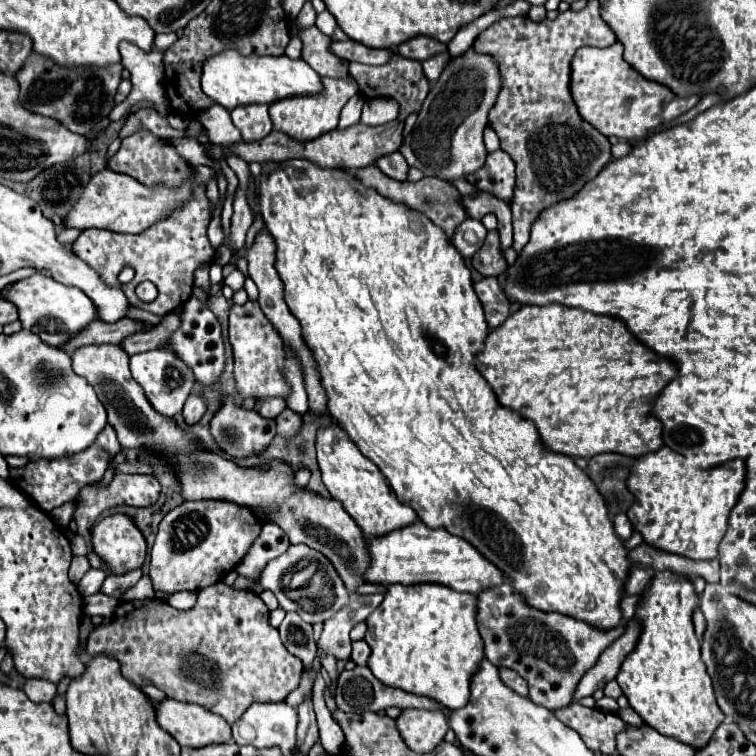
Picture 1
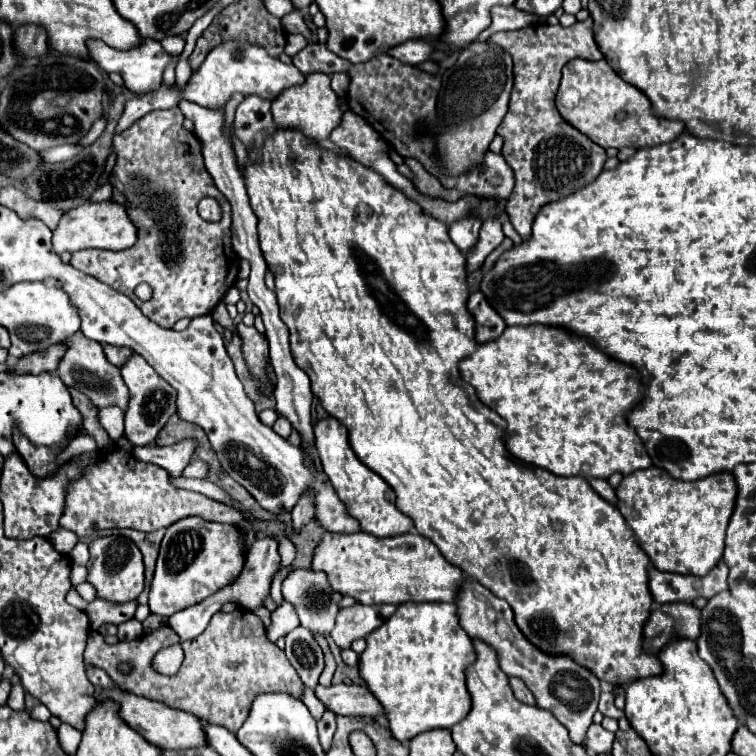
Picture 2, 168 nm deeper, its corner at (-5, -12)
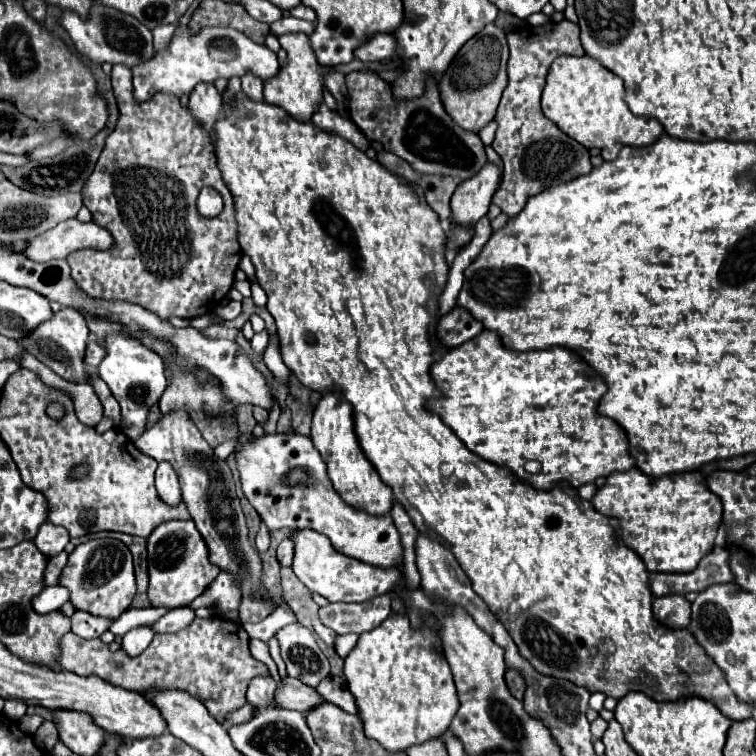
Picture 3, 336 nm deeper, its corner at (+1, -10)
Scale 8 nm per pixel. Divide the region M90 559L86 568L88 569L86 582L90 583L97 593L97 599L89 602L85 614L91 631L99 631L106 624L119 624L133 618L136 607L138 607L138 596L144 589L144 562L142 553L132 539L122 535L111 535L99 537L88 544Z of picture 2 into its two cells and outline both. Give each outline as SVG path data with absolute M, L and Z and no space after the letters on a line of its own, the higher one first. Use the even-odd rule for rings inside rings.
M122 535L99 537L88 544L90 559L86 582L90 583L97 593L97 597L108 603L125 604L137 601L144 589L144 562L142 553L132 539Z
M97 598L88 603L85 614L88 615L91 631L99 631L100 627L106 624L114 624L117 627L119 624L132 619L138 605L137 601L113 604Z

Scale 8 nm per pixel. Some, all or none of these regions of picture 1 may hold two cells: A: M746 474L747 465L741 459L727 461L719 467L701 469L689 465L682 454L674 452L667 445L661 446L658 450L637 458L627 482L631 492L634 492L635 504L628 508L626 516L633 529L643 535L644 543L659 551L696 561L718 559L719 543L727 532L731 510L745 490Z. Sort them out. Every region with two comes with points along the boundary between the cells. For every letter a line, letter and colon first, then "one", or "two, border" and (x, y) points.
A: one

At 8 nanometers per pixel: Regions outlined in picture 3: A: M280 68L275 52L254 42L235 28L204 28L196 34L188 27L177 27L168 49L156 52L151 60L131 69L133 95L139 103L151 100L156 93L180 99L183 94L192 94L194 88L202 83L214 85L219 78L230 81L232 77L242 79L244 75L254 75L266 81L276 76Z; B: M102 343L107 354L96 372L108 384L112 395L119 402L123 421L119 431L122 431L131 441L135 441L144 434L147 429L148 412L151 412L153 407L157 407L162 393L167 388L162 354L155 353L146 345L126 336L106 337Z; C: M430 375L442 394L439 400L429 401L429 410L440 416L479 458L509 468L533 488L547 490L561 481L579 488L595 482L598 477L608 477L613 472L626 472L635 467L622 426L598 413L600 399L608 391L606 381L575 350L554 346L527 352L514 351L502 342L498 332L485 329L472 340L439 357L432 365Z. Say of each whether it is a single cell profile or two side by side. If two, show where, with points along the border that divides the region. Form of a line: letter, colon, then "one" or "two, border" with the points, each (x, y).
A: one
B: one
C: one

